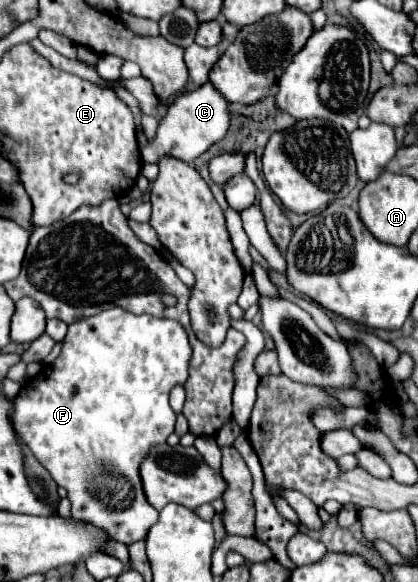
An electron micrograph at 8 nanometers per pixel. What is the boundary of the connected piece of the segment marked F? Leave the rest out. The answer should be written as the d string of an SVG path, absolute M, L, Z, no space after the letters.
M112 308L112 310L104 310L96 316L90 316L90 318L84 318L84 320L78 320L76 324L70 324L68 326L68 334L64 338L64 344L62 344L62 352L60 356L44 366L34 378L30 378L20 394L16 396L16 432L18 436L26 442L26 446L32 450L32 454L40 460L40 464L44 464L44 468L48 468L48 472L52 474L54 482L58 486L64 486L66 492L68 492L68 500L72 504L72 516L76 516L76 520L84 520L96 528L102 528L108 532L110 538L122 542L122 544L132 544L136 540L144 540L146 534L148 534L148 528L158 520L158 512L148 504L146 496L144 496L144 490L142 490L142 480L140 480L140 474L138 474L138 468L140 468L140 462L144 460L144 456L148 454L150 446L154 444L164 444L166 438L174 432L174 422L176 422L176 414L172 412L172 408L168 406L168 396L170 396L170 390L176 386L176 384L184 384L188 380L188 364L190 364L190 358L192 358L192 346L188 342L188 336L186 336L186 330L176 322L176 320L168 320L168 318L156 318L156 316L148 316L148 314L142 314L142 316L136 316L136 314L130 314L122 308Z

